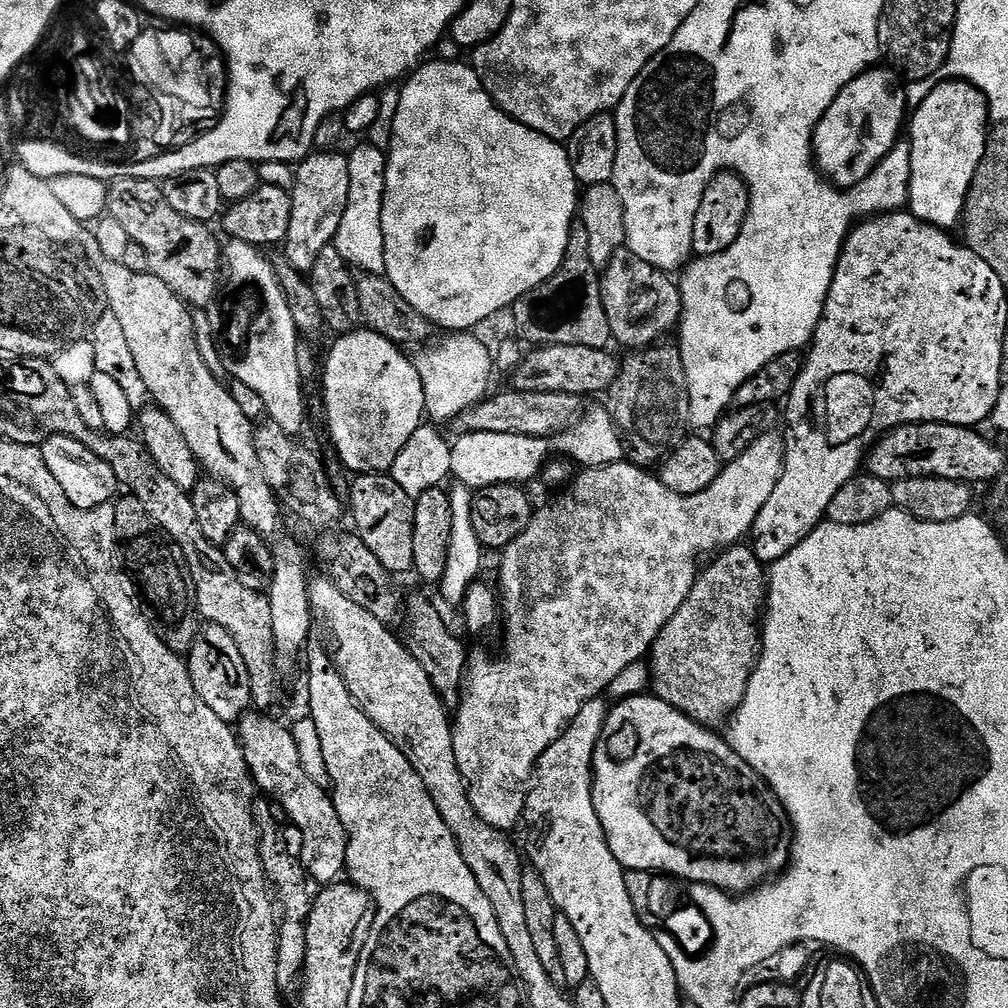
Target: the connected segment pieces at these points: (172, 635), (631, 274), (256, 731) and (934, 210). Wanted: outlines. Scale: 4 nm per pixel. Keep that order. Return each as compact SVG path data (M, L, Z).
M134 495L122 496L114 504L116 538L123 563L138 589L144 616L171 652L187 654L202 627L202 617L196 610L196 587L190 566L176 539L154 522L145 504Z
M622 247L600 272L602 306L606 306L606 322L610 322L613 341L627 350L650 348L663 341L667 332L677 331L682 314L680 285L661 268L642 262L638 254Z
M252 710L238 722L238 739L244 749L248 775L252 777L253 785L259 791L261 788L265 792L261 793L275 802L279 811L300 832L302 850L298 855L309 877L315 883L317 880L320 886L337 883L346 872L344 863L348 849L348 835L342 826L342 818L338 818L331 795L318 786L318 782L313 782L306 770L302 770L302 758L298 758L298 746L292 737L291 727L268 716L271 715Z
M955 78L945 81L910 116L912 149L908 152L907 207L922 222L952 230L961 223L974 174L982 154L986 154L990 119L987 99L975 85Z

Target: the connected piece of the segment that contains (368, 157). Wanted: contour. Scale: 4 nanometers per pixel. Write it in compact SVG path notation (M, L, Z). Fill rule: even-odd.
M389 86L379 93L380 105L378 118L366 134L366 140L372 144L362 144L349 151L350 198L334 246L344 261L361 273L385 273L385 235L382 234L382 202L385 192L385 167L388 164L387 152L392 145L394 134L394 114L398 114L400 88Z

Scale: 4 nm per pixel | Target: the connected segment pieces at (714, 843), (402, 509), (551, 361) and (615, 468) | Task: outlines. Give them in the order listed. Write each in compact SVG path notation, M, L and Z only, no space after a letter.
M655 694L629 696L627 700L619 701L615 707L609 711L608 721L604 723L604 729L592 759L592 775L594 777L592 797L594 798L594 810L598 814L598 822L602 822L604 841L608 843L614 858L625 870L633 868L653 874L669 872L672 876L681 876L682 879L688 880L689 885L706 884L709 889L720 888L729 894L743 894L771 881L773 877L787 868L794 836L791 831L784 832L784 824L786 825L784 807L776 799L772 787L730 747L723 735L715 736L712 733L715 731L711 727L690 719L686 714L682 714L682 710L670 706Z
M360 474L353 480L356 481L352 484L352 493L346 500L350 505L350 516L352 512L352 520L356 523L355 535L370 546L374 558L378 558L388 572L411 573L414 566L414 497L406 494L406 490L388 474Z
M545 344L533 347L524 361L511 374L511 387L518 392L561 392L589 398L595 392L607 393L618 378L622 364L611 356L608 348L594 346L562 346Z
M779 431L764 432L753 444L748 447L738 458L727 461L721 467L718 478L706 486L698 494L683 496L674 494L674 490L666 490L662 486L659 475L642 469L637 464L621 462L619 464L607 464L597 468L584 468L575 473L574 479L567 485L565 496L549 502L545 508L537 507L532 513L530 526L514 538L507 548L503 549L500 560L500 588L498 584L498 600L502 605L502 628L504 624L504 656L495 660L484 652L473 651L468 658L468 675L462 689L460 707L455 709L454 723L452 726L452 741L454 742L454 758L458 762L458 770L464 779L464 785L468 791L470 802L474 810L478 810L478 818L490 826L501 830L509 830L515 824L519 825L524 818L524 807L528 801L528 789L536 774L536 763L542 758L542 754L551 749L557 740L565 735L566 729L572 720L580 713L586 702L603 697L607 693L610 682L626 670L626 666L641 663L651 653L652 644L658 638L658 634L678 614L678 606L686 602L690 590L694 586L698 575L696 559L699 556L711 557L721 550L739 545L740 540L751 533L754 522L774 494L774 486L778 486L778 478L782 478L784 469L784 437Z

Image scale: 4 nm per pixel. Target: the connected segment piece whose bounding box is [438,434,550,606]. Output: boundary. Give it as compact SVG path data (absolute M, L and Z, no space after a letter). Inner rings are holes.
M470 434L461 436L452 444L452 476L460 479L466 487L456 488L448 492L450 498L450 510L454 514L454 530L450 530L450 550L446 553L446 574L442 574L438 591L440 596L448 604L463 605L466 594L472 589L472 585L481 579L480 571L484 568L484 555L486 549L481 544L478 534L474 534L474 522L472 521L472 497L473 490L489 488L491 484L518 484L527 485L527 480L532 480L543 473L544 467L550 460L548 455L547 439L539 436L515 436L514 434Z

